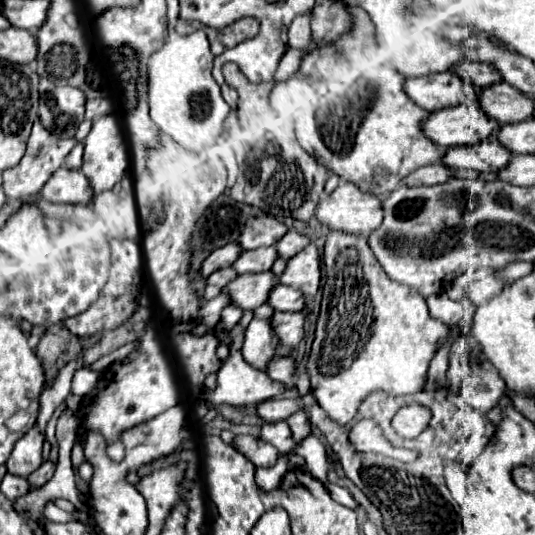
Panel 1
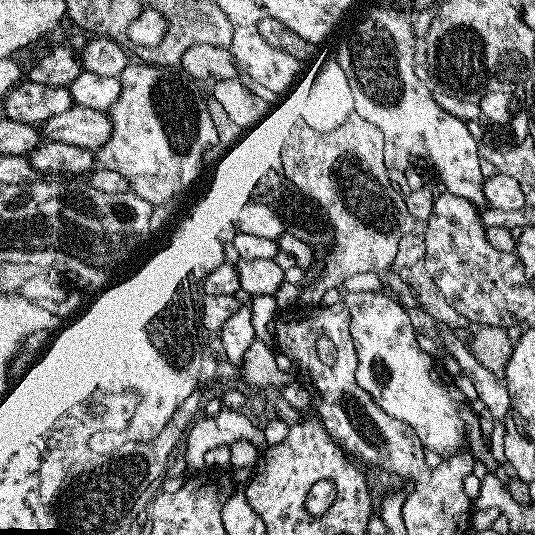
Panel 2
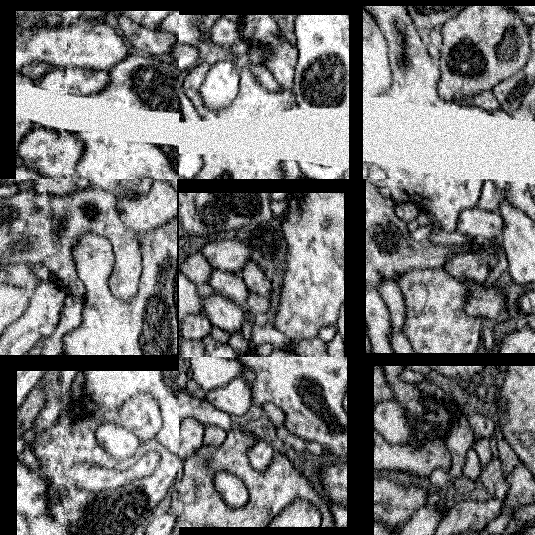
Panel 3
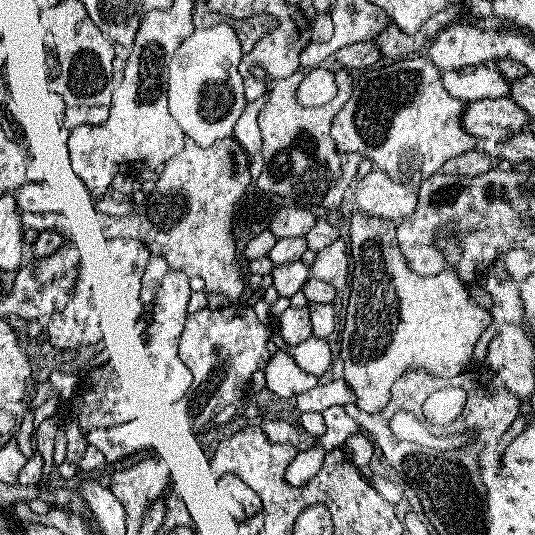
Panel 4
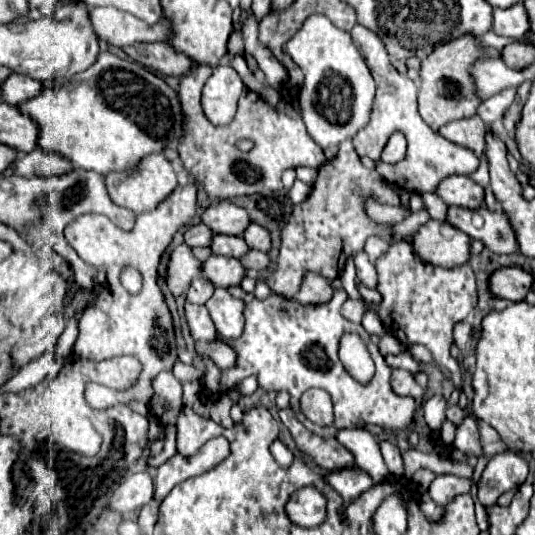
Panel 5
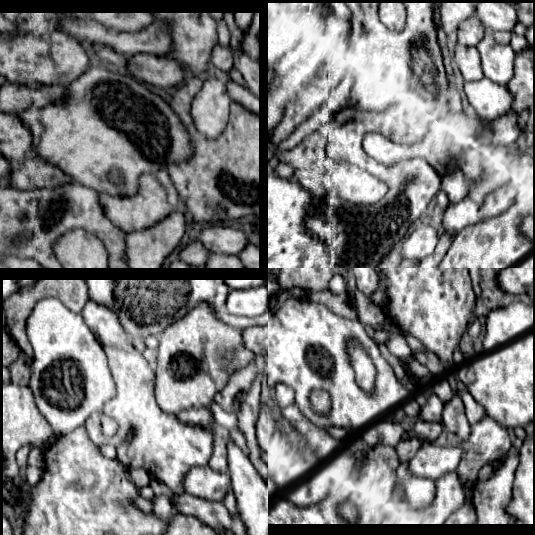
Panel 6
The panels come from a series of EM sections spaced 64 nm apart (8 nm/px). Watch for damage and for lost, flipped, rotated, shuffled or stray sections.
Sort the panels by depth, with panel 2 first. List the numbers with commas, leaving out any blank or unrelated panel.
2, 1, 4, 3, 6, 5

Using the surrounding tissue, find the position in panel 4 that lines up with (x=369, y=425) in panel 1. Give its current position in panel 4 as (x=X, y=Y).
(x=402, y=414)

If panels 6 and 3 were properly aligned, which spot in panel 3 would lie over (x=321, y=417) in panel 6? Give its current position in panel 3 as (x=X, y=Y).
(x=308, y=439)

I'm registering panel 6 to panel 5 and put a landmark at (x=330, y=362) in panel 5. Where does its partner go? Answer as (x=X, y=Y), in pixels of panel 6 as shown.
(x=328, y=359)

